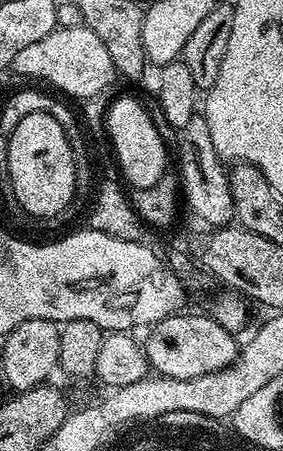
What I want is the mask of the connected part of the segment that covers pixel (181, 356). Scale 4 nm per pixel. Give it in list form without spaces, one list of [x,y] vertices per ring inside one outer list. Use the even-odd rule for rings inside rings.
[[[208,314],[184,315],[167,316],[151,329],[152,337],[149,338],[148,344],[143,345],[151,371],[170,378],[189,380],[230,367],[236,361],[238,343],[236,344],[235,338],[220,325],[223,323]]]

